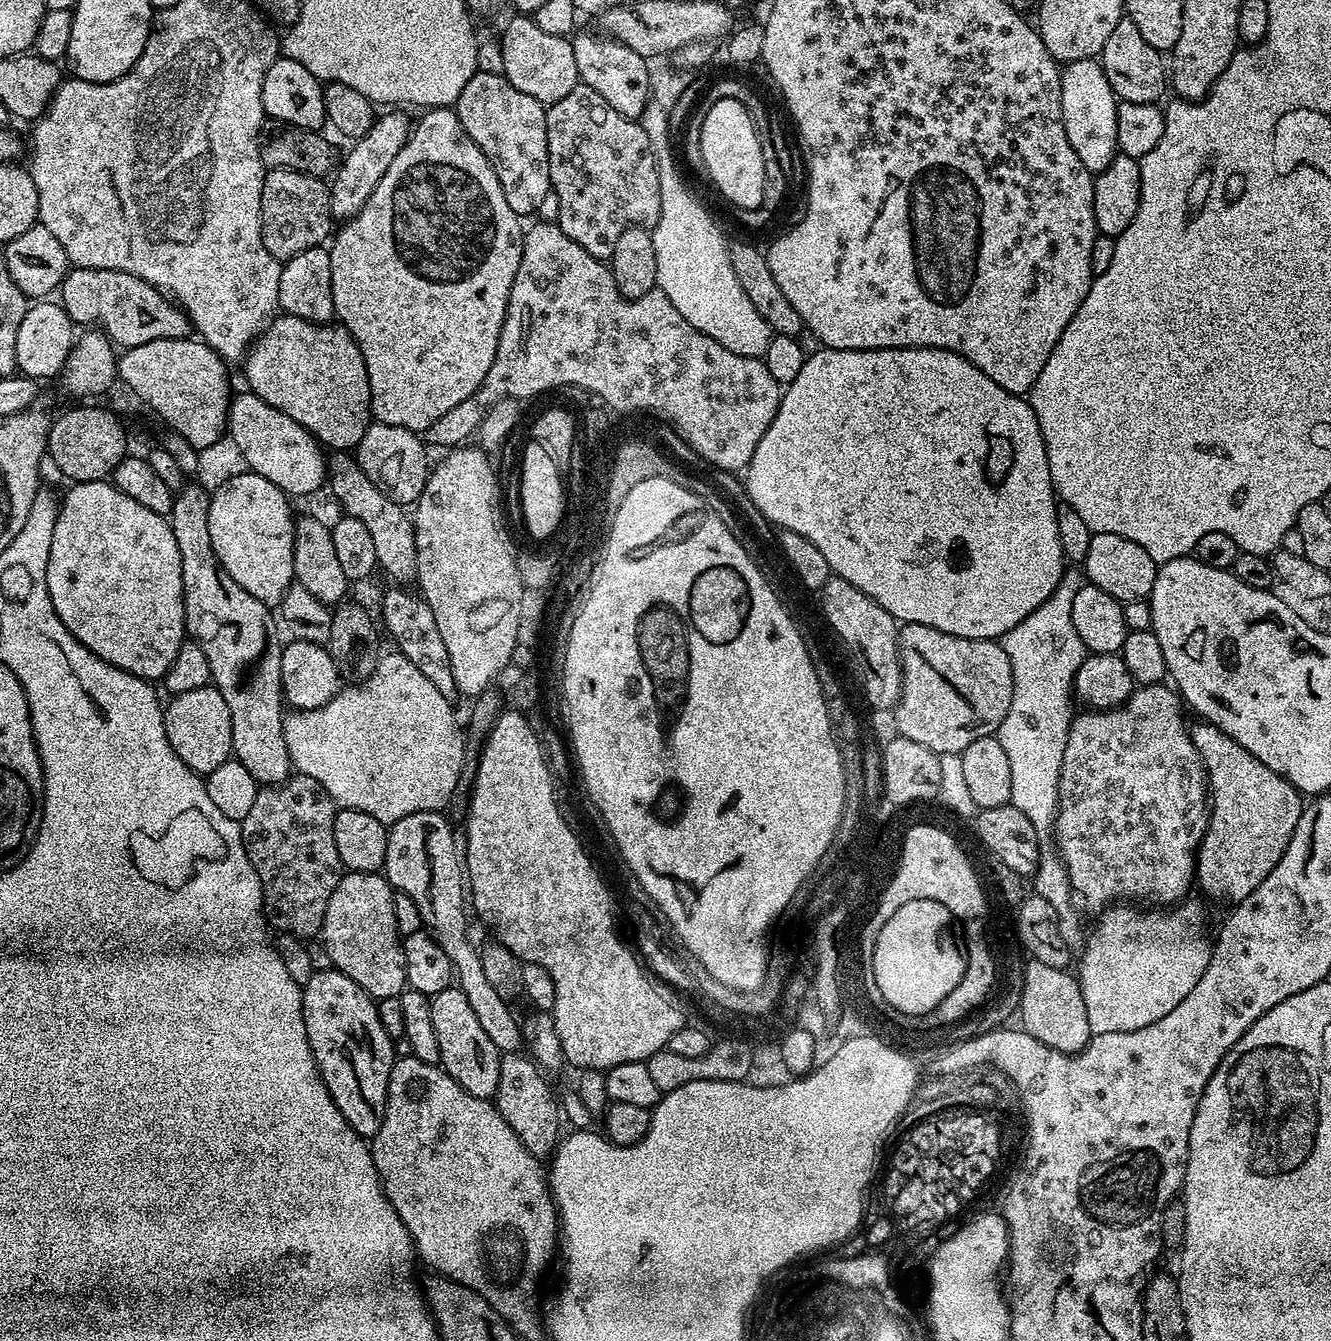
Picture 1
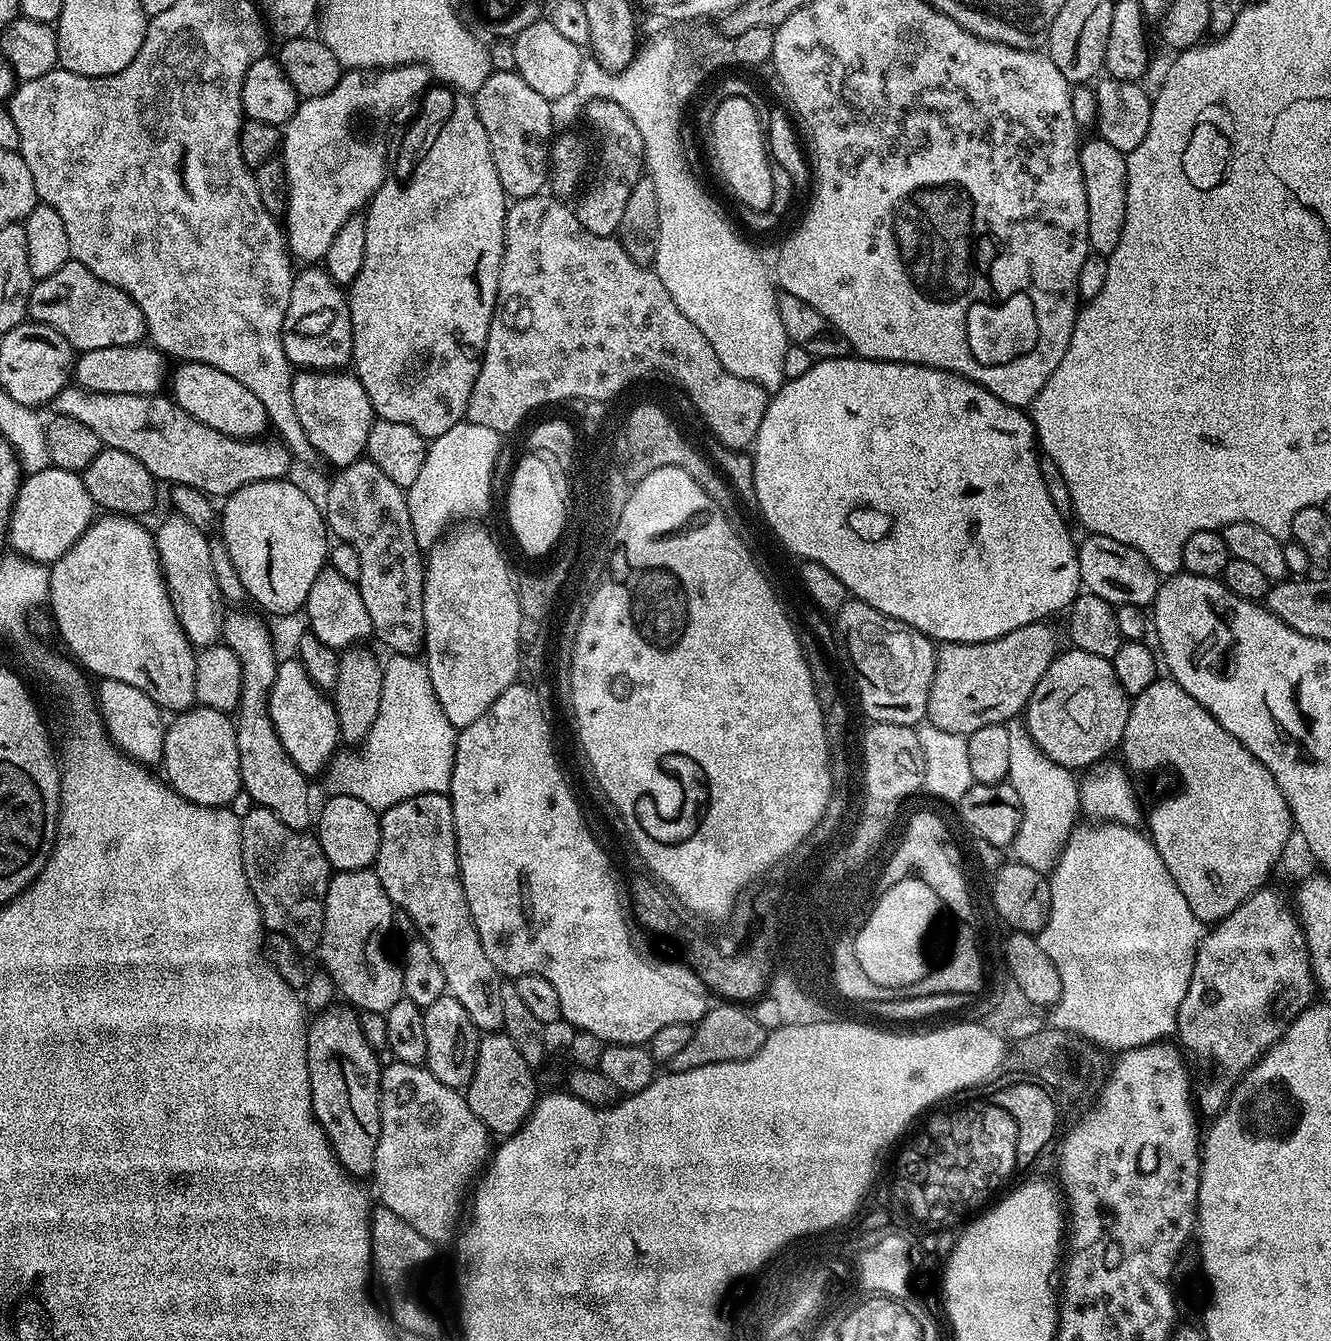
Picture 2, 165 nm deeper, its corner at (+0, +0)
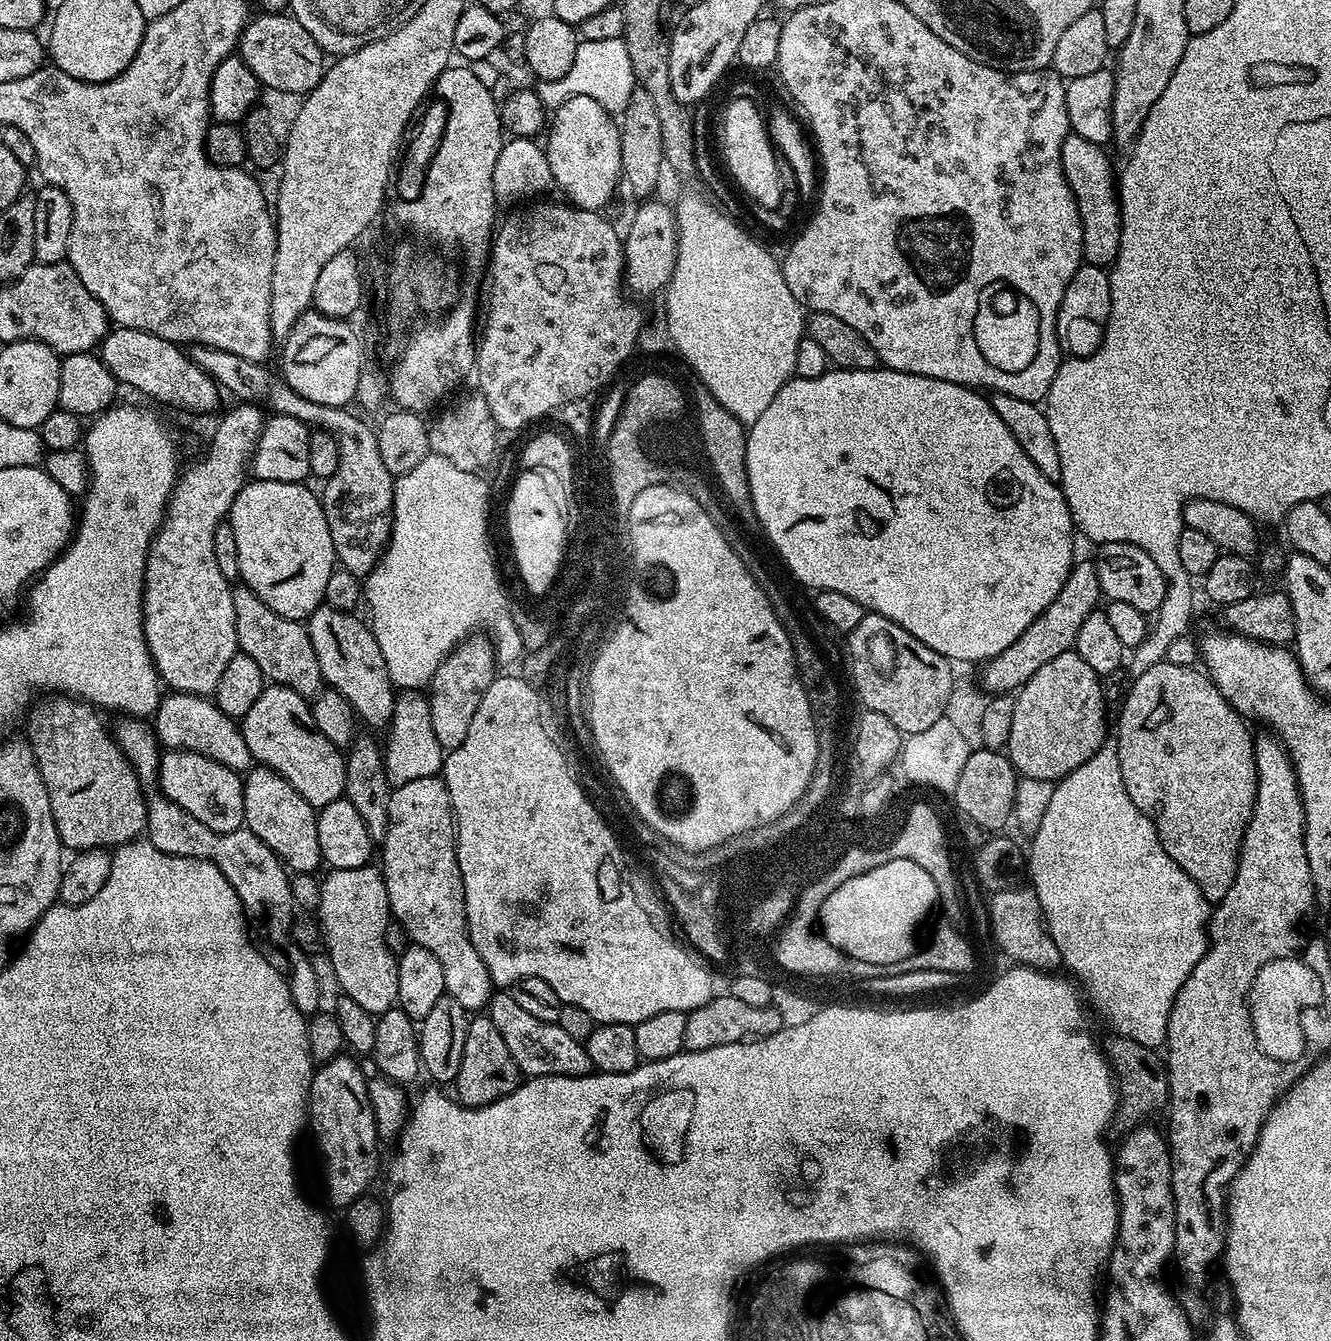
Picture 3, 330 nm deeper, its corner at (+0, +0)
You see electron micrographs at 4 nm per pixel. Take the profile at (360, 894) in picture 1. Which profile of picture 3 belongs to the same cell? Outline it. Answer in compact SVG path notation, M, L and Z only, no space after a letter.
M379 867L331 869L320 884L322 944L328 947L332 972L340 983L339 991L354 998L362 1010L379 1014L397 1003L398 956L386 946L386 926L390 923L388 895Z

